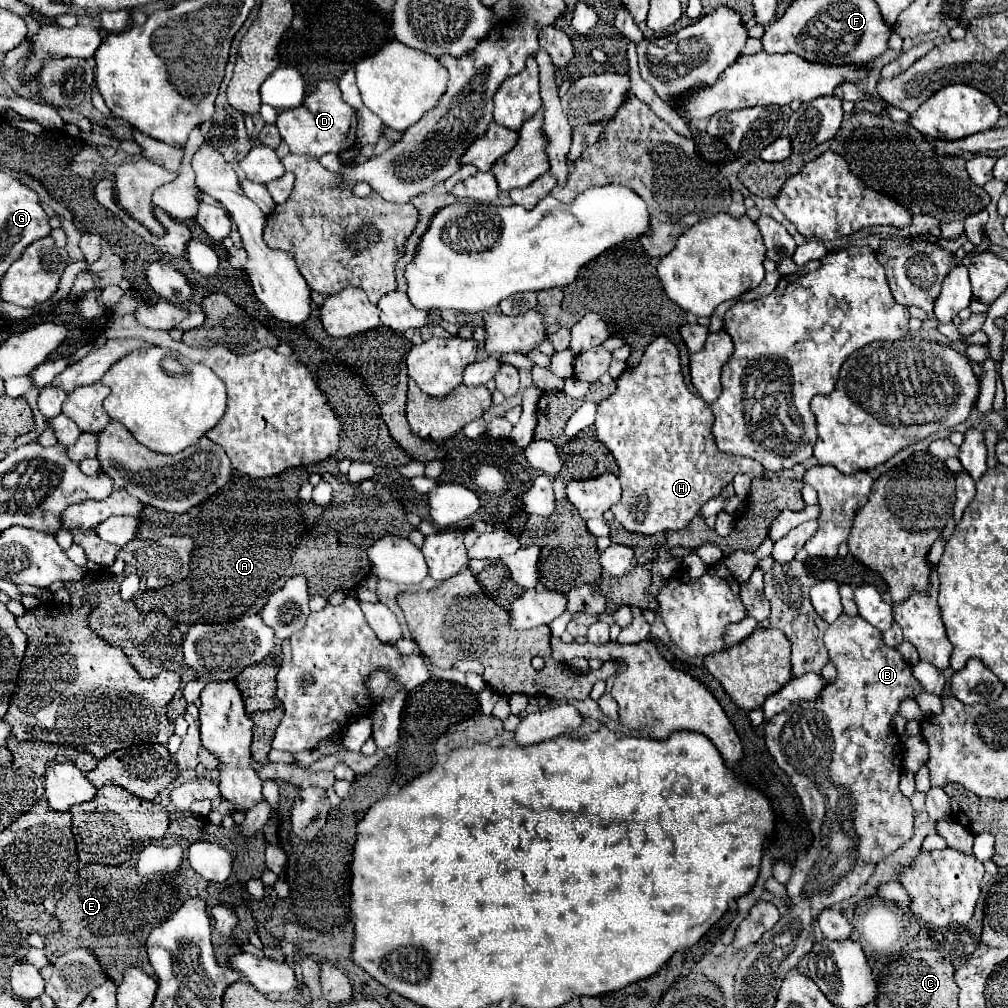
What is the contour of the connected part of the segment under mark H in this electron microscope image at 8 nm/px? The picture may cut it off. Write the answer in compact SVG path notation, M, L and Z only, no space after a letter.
M655 338L641 362L635 368L627 368L617 380L617 390L597 406L595 434L609 448L617 466L619 478L623 480L623 498L617 506L615 520L629 532L637 534L659 534L669 530L685 528L699 512L699 508L721 494L721 490L733 480L735 474L747 474L749 478L763 478L763 468L751 458L731 456L719 452L715 438L711 436L713 412L701 396L691 394L683 382L681 360L677 346L667 338Z

